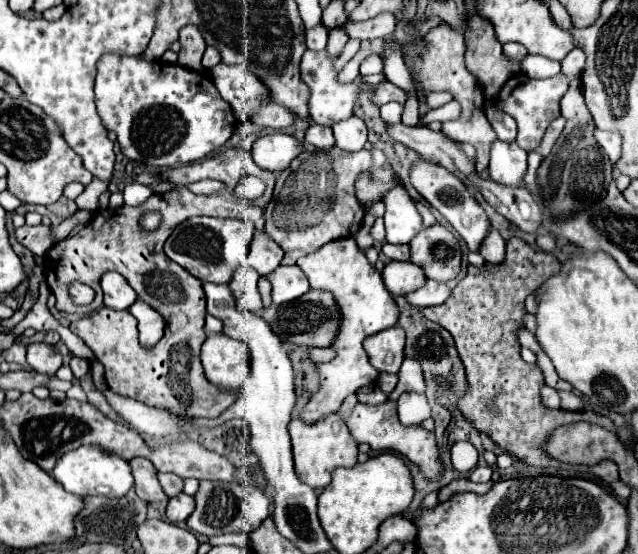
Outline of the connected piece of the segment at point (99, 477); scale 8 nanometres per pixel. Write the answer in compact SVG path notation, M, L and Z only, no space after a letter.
M80 446L78 450L64 454L56 462L52 476L64 486L66 492L76 494L76 496L122 498L134 486L134 476L130 472L130 464L116 454L108 454L106 450L100 450L100 446Z

